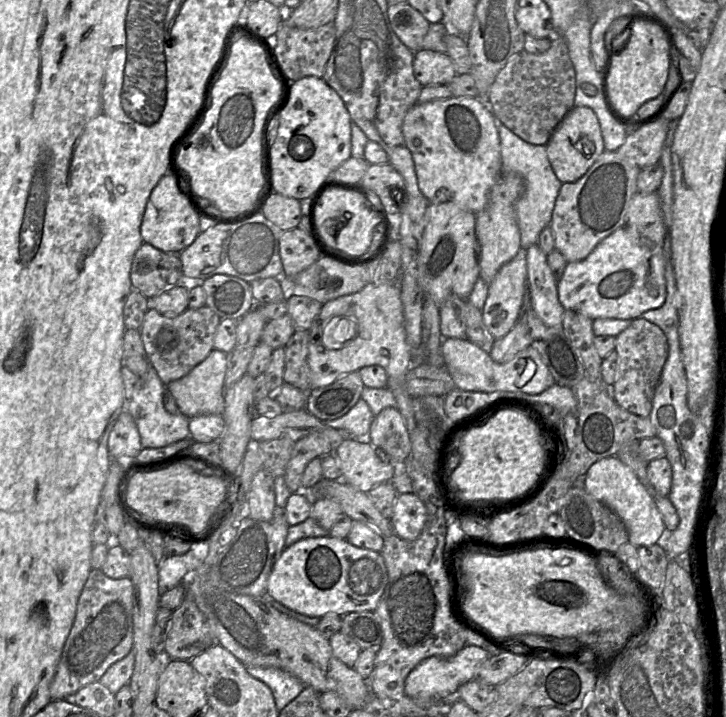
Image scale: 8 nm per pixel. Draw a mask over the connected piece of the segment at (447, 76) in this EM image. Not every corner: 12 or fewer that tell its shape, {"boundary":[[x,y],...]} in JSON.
{"boundary":[[420,49],[413,71],[422,86],[457,75],[447,53]]}

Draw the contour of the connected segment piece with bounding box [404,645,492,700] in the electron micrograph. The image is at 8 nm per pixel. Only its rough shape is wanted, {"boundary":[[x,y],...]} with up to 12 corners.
{"boundary":[[465,645],[428,657],[408,674],[412,698],[449,700],[492,655]]}

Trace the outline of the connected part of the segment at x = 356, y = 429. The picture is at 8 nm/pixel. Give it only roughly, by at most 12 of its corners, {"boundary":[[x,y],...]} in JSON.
{"boundary":[[360,398],[341,418],[323,422],[367,439],[374,417]]}

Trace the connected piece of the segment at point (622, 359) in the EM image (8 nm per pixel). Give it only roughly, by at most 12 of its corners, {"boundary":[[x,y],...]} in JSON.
{"boundary":[[638,317],[616,337],[622,408],[649,417],[668,341]]}

